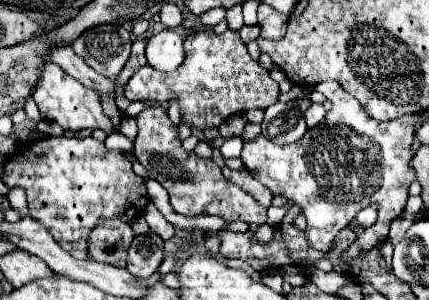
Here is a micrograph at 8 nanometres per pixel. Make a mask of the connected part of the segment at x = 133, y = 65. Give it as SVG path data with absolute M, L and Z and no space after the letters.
M138 39L132 43L132 55L128 59L128 63L124 65L122 73L116 77L116 83L120 83L120 87L124 87L128 83L128 79L140 69L146 65L146 55L144 55L144 47L146 47L146 41L144 39Z

